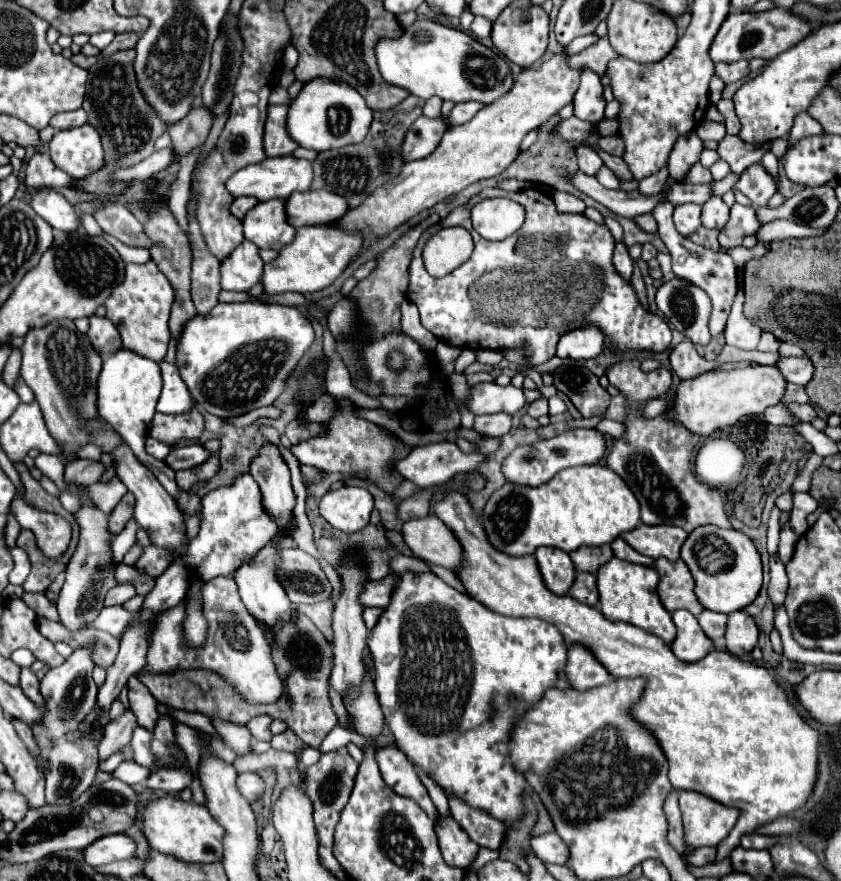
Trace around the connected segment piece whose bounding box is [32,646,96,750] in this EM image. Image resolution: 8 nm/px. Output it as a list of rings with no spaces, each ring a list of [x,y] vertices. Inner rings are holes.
[[[80,646],[76,648],[64,664],[50,668],[46,676],[40,682],[40,692],[48,700],[48,710],[44,712],[44,724],[34,726],[34,738],[38,746],[44,750],[50,746],[50,742],[60,740],[68,730],[74,730],[78,722],[84,720],[84,716],[94,708],[96,704],[96,684],[92,680],[92,650],[94,646]]]

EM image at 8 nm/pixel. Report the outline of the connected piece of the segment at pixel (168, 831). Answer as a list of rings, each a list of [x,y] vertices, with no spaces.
[[[166,796],[144,808],[142,822],[144,822],[142,832],[148,838],[150,846],[162,854],[192,864],[212,864],[222,860],[224,828],[212,818],[212,814],[208,812],[208,808],[204,808],[204,804],[184,802],[176,796]]]

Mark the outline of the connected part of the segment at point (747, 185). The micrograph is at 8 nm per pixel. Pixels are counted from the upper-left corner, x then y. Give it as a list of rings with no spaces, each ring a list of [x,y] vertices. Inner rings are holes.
[[[754,164],[742,172],[736,190],[740,190],[744,196],[752,200],[756,208],[760,208],[760,206],[768,206],[768,200],[776,192],[776,184],[760,164]]]

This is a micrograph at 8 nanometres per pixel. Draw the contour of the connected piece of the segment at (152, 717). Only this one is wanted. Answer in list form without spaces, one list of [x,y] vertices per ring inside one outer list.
[[[136,676],[128,680],[128,696],[130,696],[130,708],[134,710],[138,724],[144,726],[146,730],[152,730],[152,726],[156,726],[156,718],[160,718],[156,698],[140,680],[136,680]]]

